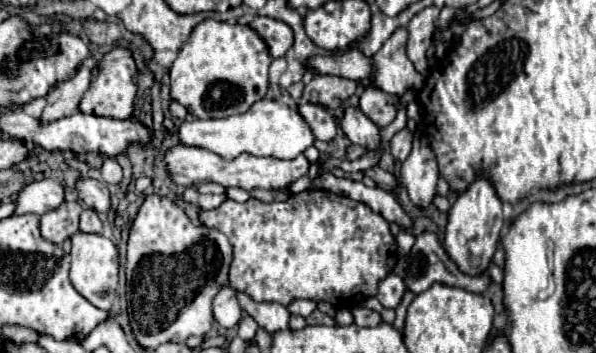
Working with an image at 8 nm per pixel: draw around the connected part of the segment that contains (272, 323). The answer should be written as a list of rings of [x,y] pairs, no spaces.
[[[237,291],[237,299],[243,311],[247,311],[259,327],[263,327],[269,335],[271,331],[289,329],[289,311],[279,303],[255,303],[247,293]]]

